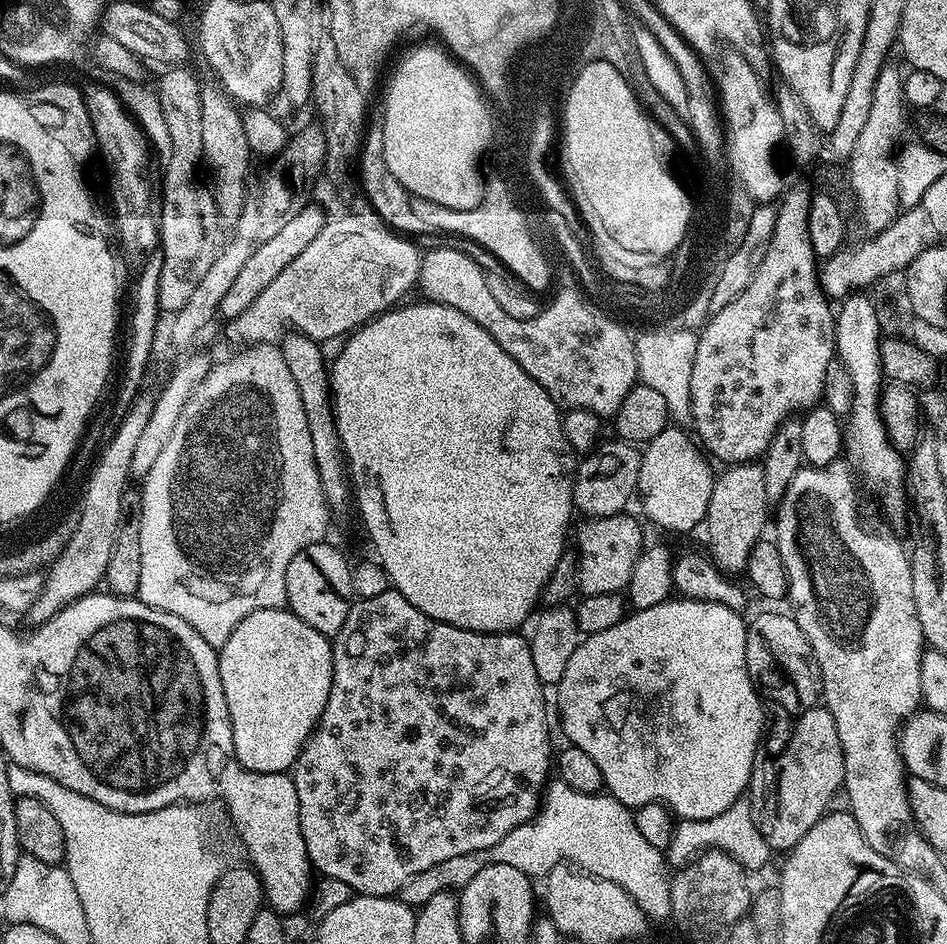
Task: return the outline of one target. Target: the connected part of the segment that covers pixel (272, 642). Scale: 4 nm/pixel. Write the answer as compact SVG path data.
M267 608L242 618L218 655L236 759L249 772L287 773L330 698L332 640L284 608Z

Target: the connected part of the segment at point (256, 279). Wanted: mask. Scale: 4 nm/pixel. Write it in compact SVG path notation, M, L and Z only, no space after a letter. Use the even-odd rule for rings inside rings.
M312 202L305 203L304 208L294 214L294 219L280 233L272 235L267 243L263 243L247 259L246 266L239 271L238 278L222 299L219 315L225 321L230 321L245 312L254 302L254 298L258 298L258 294L262 294L262 290L266 290L266 286L270 286L270 282L274 282L274 278L278 278L278 274L282 274L282 270L286 270L286 266L290 266L290 262L294 262L294 258L298 258L298 254L302 254L306 246L310 246L310 241L321 232L324 223L326 215L324 216L323 210Z

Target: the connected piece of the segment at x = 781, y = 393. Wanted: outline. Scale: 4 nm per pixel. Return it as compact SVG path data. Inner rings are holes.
M789 187L783 193L782 199L776 208L774 234L770 238L770 246L750 282L750 286L746 286L746 290L742 290L742 294L738 294L738 298L734 298L734 302L730 302L730 306L722 306L722 310L712 313L708 317L707 323L698 332L697 353L694 356L693 370L690 372L688 404L692 424L696 427L694 436L709 457L715 458L714 456L717 456L718 459L725 460L724 464L728 466L759 461L765 450L770 446L770 438L774 438L774 434L783 426L785 420L795 417L809 408L817 407L821 403L820 395L823 394L824 383L828 380L828 367L831 366L832 360L834 364L834 357L836 356L836 317L834 308L820 284L818 257L810 246L808 215L810 214L812 196L804 188L791 188Z

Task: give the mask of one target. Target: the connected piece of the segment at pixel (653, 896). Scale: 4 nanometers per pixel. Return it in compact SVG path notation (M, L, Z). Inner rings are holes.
M558 778L545 787L540 811L522 826L510 830L502 842L486 850L458 854L458 858L446 858L446 862L438 862L438 866L430 866L430 870L414 874L414 878L400 888L398 899L418 910L430 902L434 894L463 890L478 870L491 864L514 866L514 870L522 870L522 874L544 878L550 870L554 870L554 866L565 862L622 886L622 890L638 902L649 921L667 921L671 917L670 865L661 849L650 846L650 842L642 838L633 809L619 804L607 794L582 794L578 790L570 790L570 786Z

